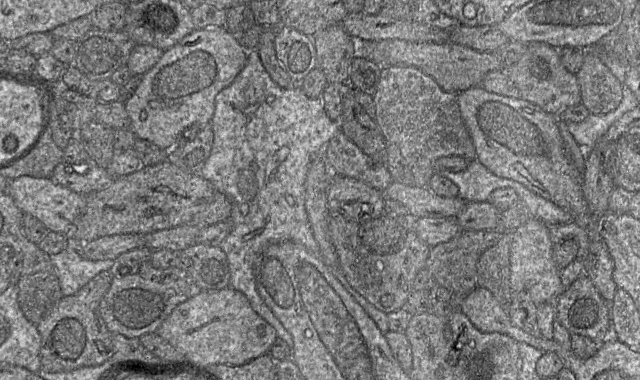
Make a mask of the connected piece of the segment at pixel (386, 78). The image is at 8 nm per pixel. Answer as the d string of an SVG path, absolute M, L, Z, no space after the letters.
M417 67L382 68L378 89L373 96L376 123L386 141L399 147L417 187L429 186L435 174L433 164L438 158L460 156L468 161L477 158L475 146L460 112L458 95L443 90L431 76Z

